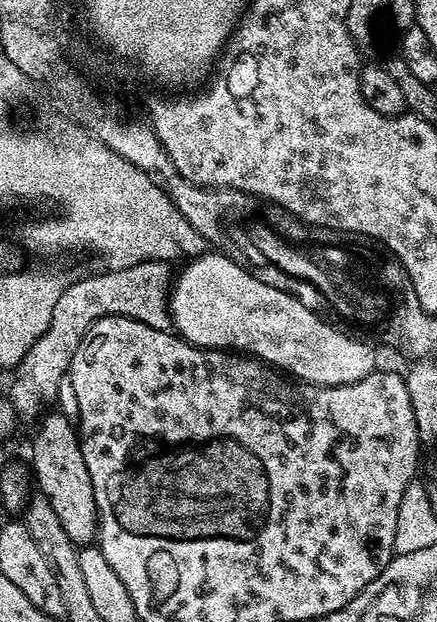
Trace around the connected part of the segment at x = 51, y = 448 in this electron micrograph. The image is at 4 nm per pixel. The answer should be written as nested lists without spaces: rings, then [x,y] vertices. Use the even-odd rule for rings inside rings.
[[[52,413],[46,417],[39,422],[40,430],[32,441],[30,469],[34,474],[35,488],[39,496],[45,497],[50,507],[54,507],[62,528],[76,546],[91,545],[98,537],[96,500],[94,487],[90,483],[90,471],[86,471],[86,459],[80,450],[81,440],[77,426],[73,422],[71,425],[60,413]]]

